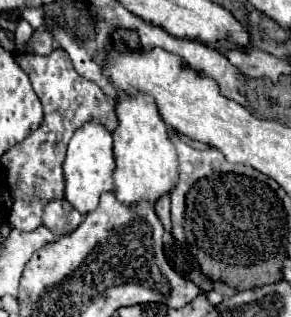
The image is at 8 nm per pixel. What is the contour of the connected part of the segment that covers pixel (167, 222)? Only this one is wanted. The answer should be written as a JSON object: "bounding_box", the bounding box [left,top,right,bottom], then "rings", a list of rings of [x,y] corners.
{"bounding_box":[155,194,171,232],"rings":[[[163,194],[161,198],[155,200],[155,212],[163,224],[163,228],[169,232],[171,230],[171,218],[169,218],[169,196]]]}

